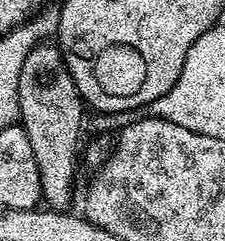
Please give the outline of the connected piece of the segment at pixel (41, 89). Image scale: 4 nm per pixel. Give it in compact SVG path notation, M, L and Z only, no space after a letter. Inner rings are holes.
M39 43L25 58L18 80L18 106L19 122L29 137L41 176L42 201L50 209L67 210L73 194L77 154L81 152L79 138L85 103L73 83L62 51L54 43Z

